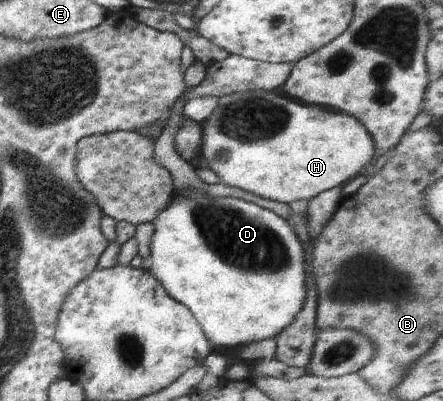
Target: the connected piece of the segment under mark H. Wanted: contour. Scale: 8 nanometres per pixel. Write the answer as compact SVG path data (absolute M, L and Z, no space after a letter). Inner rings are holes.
M247 90L220 97L201 130L201 155L209 161L210 169L220 177L221 183L287 204L297 199L310 200L321 192L344 186L371 168L378 155L372 135L357 118L335 109L300 102L280 90Z

